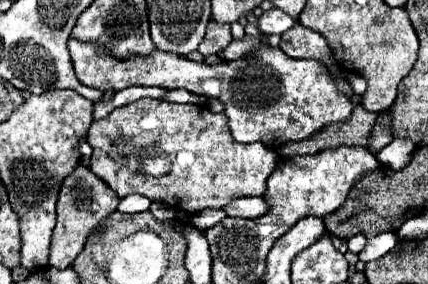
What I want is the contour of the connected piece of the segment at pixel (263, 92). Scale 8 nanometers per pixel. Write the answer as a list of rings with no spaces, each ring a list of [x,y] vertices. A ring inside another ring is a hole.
[[[69,37],[67,41],[73,69],[77,79],[93,89],[99,91],[119,91],[131,85],[145,85],[145,87],[163,87],[163,89],[187,89],[195,95],[205,95],[205,97],[215,97],[223,103],[225,115],[227,115],[227,125],[231,129],[231,135],[237,143],[253,143],[261,141],[263,145],[277,149],[283,143],[289,141],[303,141],[319,133],[331,123],[343,123],[351,117],[353,103],[351,99],[337,89],[333,77],[329,75],[329,69],[321,61],[313,59],[291,59],[287,57],[279,47],[271,47],[267,43],[259,43],[249,55],[243,55],[235,61],[225,61],[217,65],[207,65],[207,63],[195,63],[187,57],[173,55],[167,51],[151,51],[149,55],[129,55],[127,59],[119,59],[111,55],[105,47],[99,47],[95,43],[83,43],[79,39]]]

